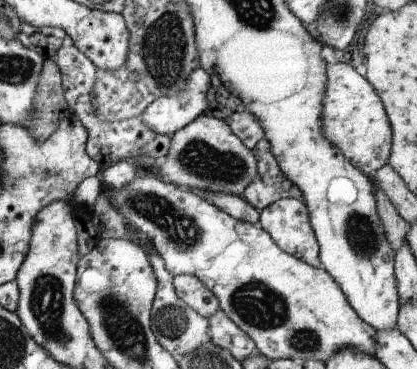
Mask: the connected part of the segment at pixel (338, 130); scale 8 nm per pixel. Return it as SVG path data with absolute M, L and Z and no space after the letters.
M329 64L328 76L323 111L325 140L340 149L366 176L374 176L391 158L392 126L387 110L375 86L349 64Z

